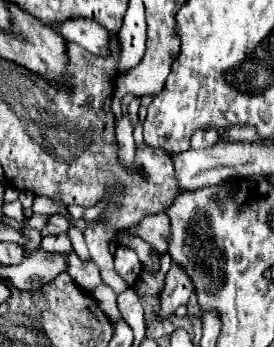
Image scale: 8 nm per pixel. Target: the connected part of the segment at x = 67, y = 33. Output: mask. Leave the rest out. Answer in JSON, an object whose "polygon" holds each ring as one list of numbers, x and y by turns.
{"polygon":[[64,20,62,24,54,24,54,30,68,42,76,42,92,54,108,56,108,32,94,20]]}

